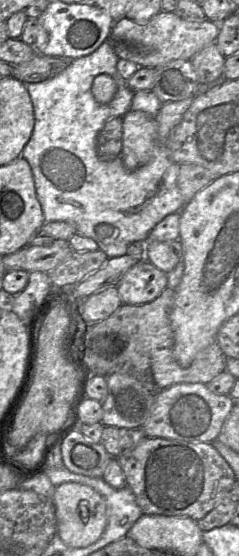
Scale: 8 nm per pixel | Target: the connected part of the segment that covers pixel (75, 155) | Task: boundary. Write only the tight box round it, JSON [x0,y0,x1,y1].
[21,41,196,258]

